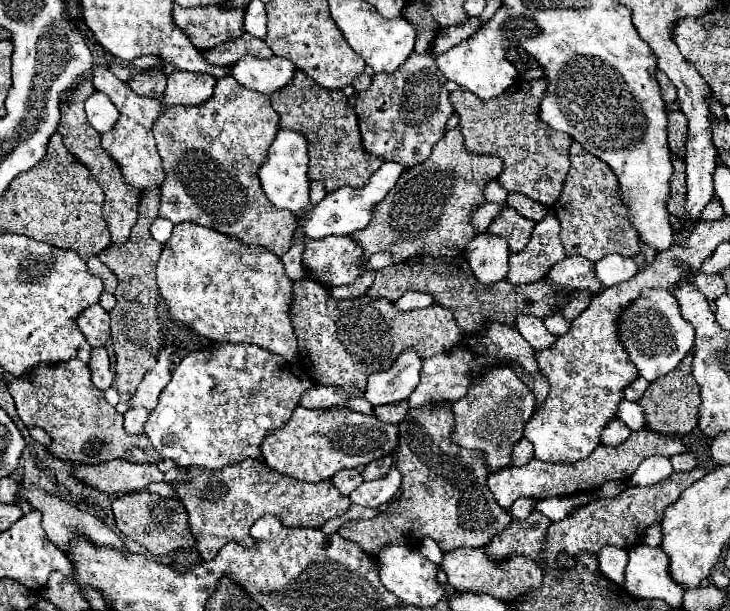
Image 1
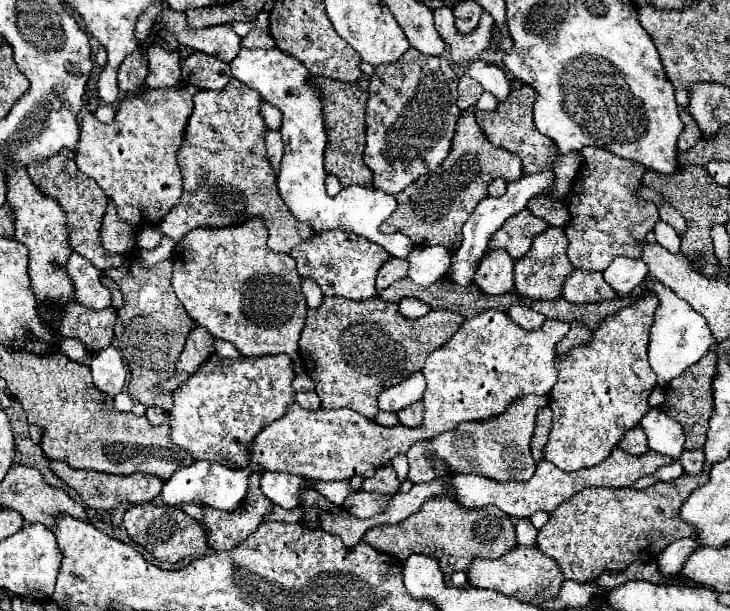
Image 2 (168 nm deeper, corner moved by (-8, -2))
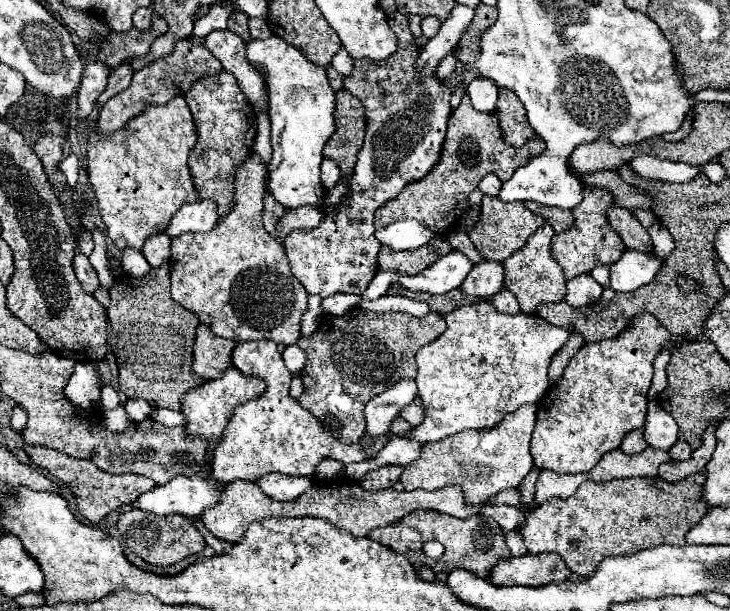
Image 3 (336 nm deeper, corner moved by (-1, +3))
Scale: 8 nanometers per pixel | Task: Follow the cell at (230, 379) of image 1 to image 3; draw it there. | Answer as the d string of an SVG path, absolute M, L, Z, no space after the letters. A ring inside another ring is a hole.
M229 367L223 377L213 379L213 381L205 381L203 385L199 385L195 391L189 391L181 397L183 401L183 415L185 415L185 429L189 435L201 435L207 441L215 441L219 443L223 437L223 429L231 419L233 407L239 403L245 403L249 399L253 399L253 395L261 395L265 391L265 383L257 377L245 377L241 371L237 371L235 367Z

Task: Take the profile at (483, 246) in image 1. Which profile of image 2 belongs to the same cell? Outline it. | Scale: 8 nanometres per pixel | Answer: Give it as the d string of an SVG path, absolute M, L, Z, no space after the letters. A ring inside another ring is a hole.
M490 250L478 264L474 282L490 296L506 294L514 288L514 260L504 250Z

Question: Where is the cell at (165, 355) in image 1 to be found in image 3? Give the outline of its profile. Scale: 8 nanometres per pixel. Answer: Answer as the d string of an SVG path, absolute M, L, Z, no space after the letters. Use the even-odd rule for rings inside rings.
M205 325L197 327L195 351L193 351L193 373L205 379L217 379L231 365L231 351L235 341L217 337Z

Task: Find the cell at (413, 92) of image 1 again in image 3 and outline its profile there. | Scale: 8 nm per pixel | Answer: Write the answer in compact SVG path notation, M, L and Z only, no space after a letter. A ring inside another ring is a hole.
M395 13L389 17L389 27L399 37L399 51L387 61L373 63L353 59L353 71L343 77L343 87L353 93L367 109L367 135L357 155L357 165L351 177L349 201L323 217L319 227L309 231L291 231L283 247L291 265L291 273L303 283L309 295L331 297L335 293L361 295L377 273L377 253L381 243L375 237L375 211L395 199L401 189L419 181L439 161L447 121L451 115L451 89L439 83L437 77L417 79L415 59L419 49L413 43L407 17Z

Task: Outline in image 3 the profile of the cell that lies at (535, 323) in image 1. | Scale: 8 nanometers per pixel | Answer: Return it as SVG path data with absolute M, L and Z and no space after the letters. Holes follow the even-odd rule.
M503 289L503 291L495 293L495 295L491 297L491 303L493 303L493 307L495 307L499 313L509 313L509 315L521 313L521 311L519 311L519 303L517 303L515 295L513 295L509 289Z

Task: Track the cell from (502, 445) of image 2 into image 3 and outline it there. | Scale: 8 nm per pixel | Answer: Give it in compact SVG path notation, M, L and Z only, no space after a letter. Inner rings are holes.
M525 405L505 415L505 419L489 431L461 431L461 435L451 435L437 443L425 443L421 457L415 463L409 463L401 475L405 491L433 491L457 485L463 491L465 503L479 505L505 489L519 487L523 477L533 469L529 441L535 429L535 415L537 405Z

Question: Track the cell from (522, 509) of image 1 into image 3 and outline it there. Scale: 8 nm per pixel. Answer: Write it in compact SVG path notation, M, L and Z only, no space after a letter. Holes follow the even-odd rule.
M511 531L511 533L505 535L507 547L511 549L511 555L513 555L513 557L521 557L521 555L527 553L527 549L525 549L525 545L523 545L523 539L519 539L519 537L521 537L521 535L519 535L517 531Z

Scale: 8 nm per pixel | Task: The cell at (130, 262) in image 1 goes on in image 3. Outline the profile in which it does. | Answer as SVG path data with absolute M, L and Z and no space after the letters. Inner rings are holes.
M163 263L161 267L151 269L143 279L117 279L119 285L109 291L111 307L107 309L107 315L113 333L113 355L119 367L119 391L129 399L145 399L155 409L165 407L181 411L181 395L199 387L205 383L205 379L193 375L191 371L195 329L199 319L171 299L169 275L169 263Z

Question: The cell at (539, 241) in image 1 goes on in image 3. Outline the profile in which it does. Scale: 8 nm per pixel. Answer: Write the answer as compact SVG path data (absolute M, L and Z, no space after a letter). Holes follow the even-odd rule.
M545 223L541 229L537 229L527 243L515 251L511 257L507 257L501 265L505 269L505 287L517 297L521 313L533 315L537 313L539 305L545 303L559 303L565 299L565 279L561 265L551 257L551 237L555 235L553 227Z

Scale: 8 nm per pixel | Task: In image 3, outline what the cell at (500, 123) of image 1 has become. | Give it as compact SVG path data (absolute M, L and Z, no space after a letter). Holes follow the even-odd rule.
M499 89L499 101L495 113L499 117L505 143L513 147L523 147L529 141L529 135L533 135L533 127L527 121L525 107L521 105L521 101L513 91Z

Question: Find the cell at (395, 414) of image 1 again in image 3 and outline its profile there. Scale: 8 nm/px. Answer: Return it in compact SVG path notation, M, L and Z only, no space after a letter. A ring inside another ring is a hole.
M415 399L411 405L407 405L403 411L401 411L401 417L405 421L409 421L413 427L421 425L423 423L423 403L421 399Z

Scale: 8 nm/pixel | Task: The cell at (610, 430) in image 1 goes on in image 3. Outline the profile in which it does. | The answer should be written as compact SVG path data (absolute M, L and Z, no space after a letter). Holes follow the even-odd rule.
M635 429L631 431L629 435L625 435L623 443L621 443L621 451L633 455L633 453L641 453L645 451L649 445L645 443L645 437L643 437L643 429Z

